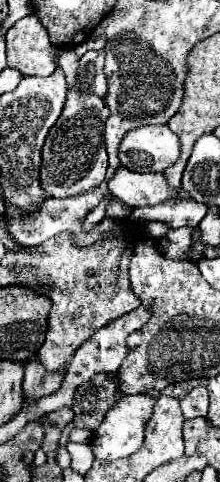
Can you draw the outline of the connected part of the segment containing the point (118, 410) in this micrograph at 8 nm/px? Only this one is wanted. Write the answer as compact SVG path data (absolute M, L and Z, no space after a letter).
M147 394L137 396L121 396L105 414L99 428L93 432L91 438L91 450L95 460L99 462L113 462L119 458L127 458L127 454L135 454L139 446L143 444L143 430L147 418L151 418L151 408L155 406L155 400L147 398Z

